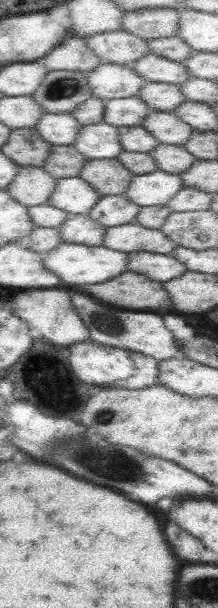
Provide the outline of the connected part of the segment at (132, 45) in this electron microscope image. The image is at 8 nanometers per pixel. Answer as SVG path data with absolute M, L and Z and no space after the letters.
M121 29L84 37L85 46L99 59L99 63L125 66L149 54L146 42Z

